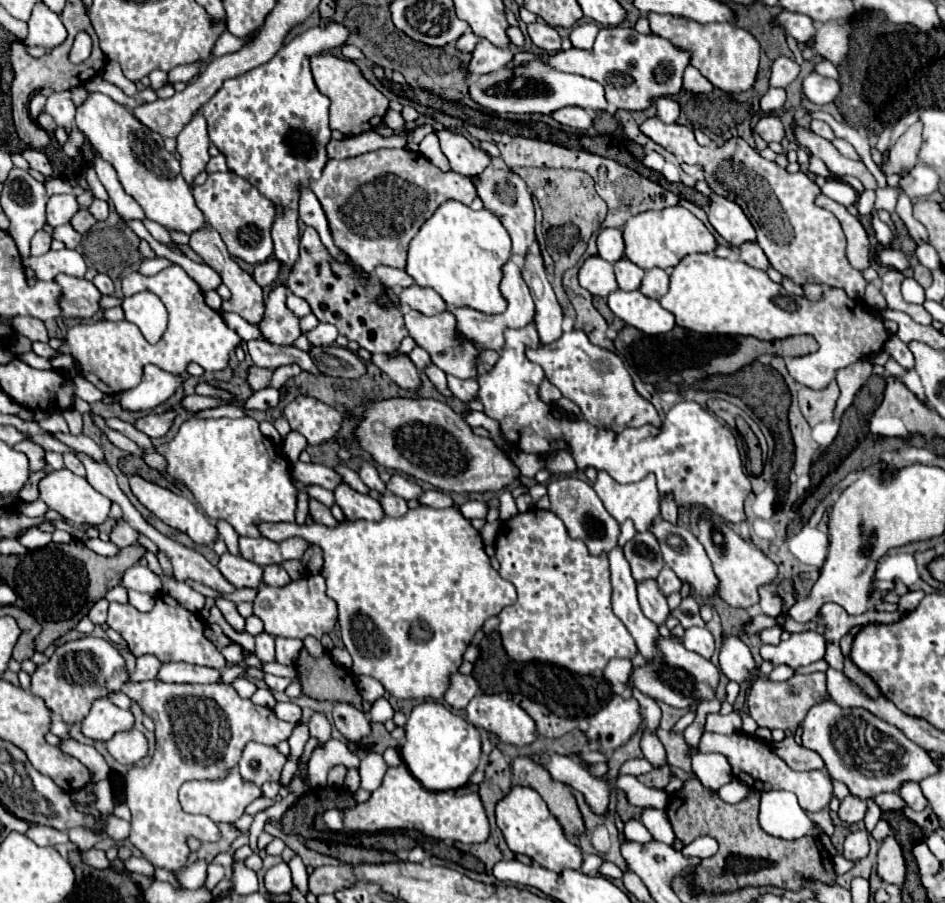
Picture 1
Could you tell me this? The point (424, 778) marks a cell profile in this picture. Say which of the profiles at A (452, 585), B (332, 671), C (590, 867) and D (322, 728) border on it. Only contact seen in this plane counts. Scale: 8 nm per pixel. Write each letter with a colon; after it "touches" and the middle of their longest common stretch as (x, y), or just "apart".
A: touches (430, 700)
B: apart
C: apart
D: apart

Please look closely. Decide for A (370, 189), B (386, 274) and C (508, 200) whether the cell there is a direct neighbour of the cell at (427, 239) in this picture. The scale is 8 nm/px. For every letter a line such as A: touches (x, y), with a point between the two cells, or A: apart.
A: touches (427, 219)
B: touches (409, 275)
C: touches (503, 227)

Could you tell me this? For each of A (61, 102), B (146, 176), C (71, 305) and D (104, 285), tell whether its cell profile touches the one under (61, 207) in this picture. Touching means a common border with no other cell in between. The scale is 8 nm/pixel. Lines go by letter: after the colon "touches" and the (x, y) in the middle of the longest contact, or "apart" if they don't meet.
A: apart
B: apart
C: apart
D: apart

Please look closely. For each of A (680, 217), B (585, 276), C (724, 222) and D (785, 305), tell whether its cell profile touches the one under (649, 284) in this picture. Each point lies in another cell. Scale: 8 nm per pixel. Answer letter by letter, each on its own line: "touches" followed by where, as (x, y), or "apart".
A: touches (658, 267)
B: apart
C: apart
D: touches (668, 286)

